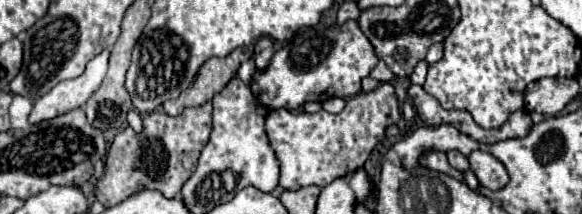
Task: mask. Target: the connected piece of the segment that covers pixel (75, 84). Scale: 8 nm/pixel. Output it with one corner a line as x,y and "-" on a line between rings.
108,49
90,59
86,71
80,77
60,81
52,91
42,95
30,113
30,123
54,119
56,115
68,113
70,109
82,107
88,101
88,97
102,85
106,71
108,71

